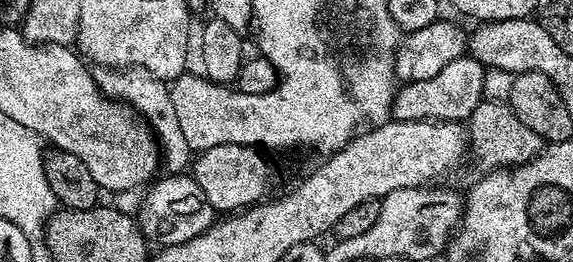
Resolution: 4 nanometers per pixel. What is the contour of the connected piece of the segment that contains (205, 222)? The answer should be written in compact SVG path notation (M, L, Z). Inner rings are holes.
M169 174L166 180L152 185L149 193L140 201L139 223L142 234L157 246L191 242L203 234L215 222L215 211L205 200L204 194L193 178L185 174ZM158 182L158 184L157 184Z

